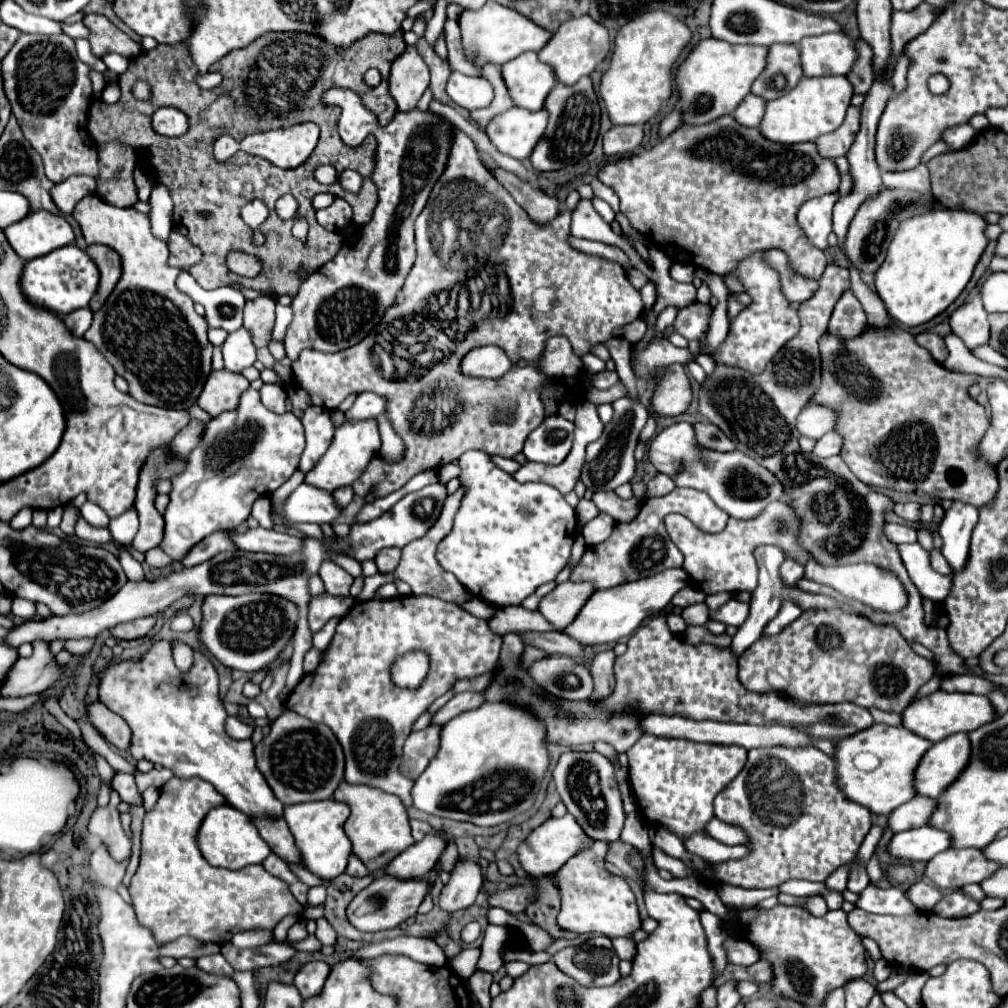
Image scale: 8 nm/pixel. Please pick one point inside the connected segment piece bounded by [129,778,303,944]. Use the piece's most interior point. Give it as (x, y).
(175, 892)

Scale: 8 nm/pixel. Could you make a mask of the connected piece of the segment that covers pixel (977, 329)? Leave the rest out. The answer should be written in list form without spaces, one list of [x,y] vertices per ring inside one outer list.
[[[975,296],[967,306],[961,306],[951,314],[951,330],[965,342],[967,350],[975,350],[989,342],[989,322],[981,296]]]

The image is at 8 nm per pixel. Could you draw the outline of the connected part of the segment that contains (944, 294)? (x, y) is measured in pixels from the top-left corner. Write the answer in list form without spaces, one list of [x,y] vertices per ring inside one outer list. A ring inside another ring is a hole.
[[[935,208],[929,214],[907,218],[893,236],[885,262],[875,274],[875,288],[889,316],[901,326],[919,326],[941,314],[963,292],[973,268],[985,252],[985,216],[959,208]]]

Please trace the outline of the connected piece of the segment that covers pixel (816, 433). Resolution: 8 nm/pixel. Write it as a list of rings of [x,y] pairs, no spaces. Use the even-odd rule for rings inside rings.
[[[809,404],[797,416],[797,430],[801,436],[821,438],[823,434],[831,432],[837,420],[837,410],[829,410],[829,406],[815,406]]]

